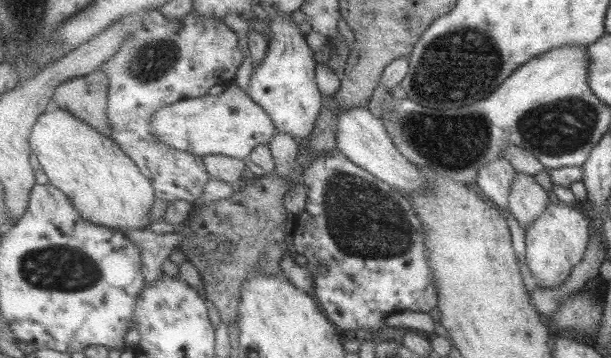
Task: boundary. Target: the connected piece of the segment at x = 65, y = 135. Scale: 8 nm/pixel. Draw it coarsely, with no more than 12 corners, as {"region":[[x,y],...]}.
{"region":[[54,104],[31,142],[86,219],[150,228],[155,183]]}

